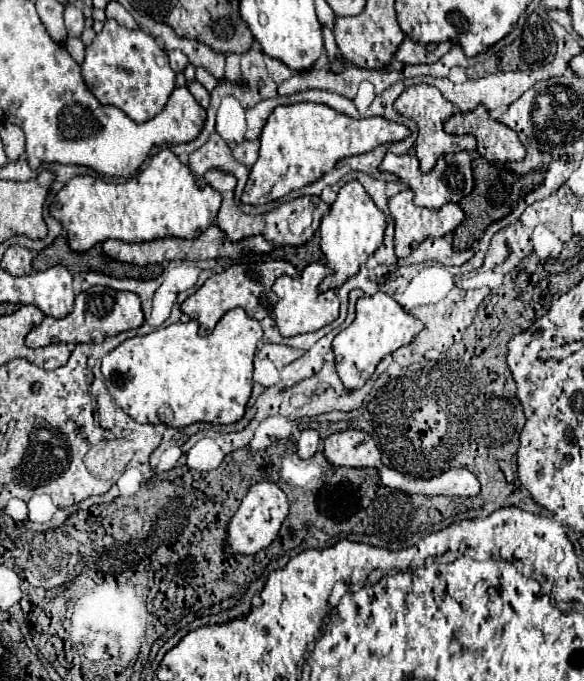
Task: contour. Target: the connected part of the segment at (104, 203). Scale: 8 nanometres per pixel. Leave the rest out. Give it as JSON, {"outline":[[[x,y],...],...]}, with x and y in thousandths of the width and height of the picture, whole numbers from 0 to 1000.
{"outline":[[[291,222],[267,225],[253,245],[216,269],[188,269],[158,257],[127,260],[89,295],[86,313],[116,339],[123,369],[147,369],[182,351],[219,357],[260,354],[274,348],[332,351],[360,333],[373,316],[380,286],[363,275],[342,278],[322,242]]]}

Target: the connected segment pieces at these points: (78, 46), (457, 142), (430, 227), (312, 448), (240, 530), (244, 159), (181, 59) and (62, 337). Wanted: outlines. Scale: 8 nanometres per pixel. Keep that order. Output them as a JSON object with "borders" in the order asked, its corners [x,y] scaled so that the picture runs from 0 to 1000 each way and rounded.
{"borders":[[[[116,54],[113,63],[110,63],[110,69],[113,69],[113,75],[123,81],[123,87],[130,93],[144,90],[144,63],[134,54]]],[[[719,122],[719,125],[705,125],[699,128],[678,148],[675,148],[675,160],[692,169],[692,172],[702,172],[716,181],[716,204],[712,204],[712,231],[719,236],[719,248],[723,254],[733,254],[743,242],[747,242],[747,233],[753,228],[764,228],[764,225],[784,225],[784,222],[812,222],[815,219],[815,204],[812,198],[767,198],[757,184],[764,181],[764,175],[771,172],[771,166],[777,166],[777,154],[771,148],[764,148],[757,142],[757,137],[740,128],[740,125],[729,125],[729,122]]],[[[702,278],[685,280],[682,286],[664,292],[664,307],[668,307],[668,316],[671,316],[675,327],[678,327],[675,366],[678,366],[682,377],[702,374],[733,348],[757,348],[757,345],[777,339],[795,322],[795,310],[781,298],[764,298],[750,310],[743,310],[743,307],[729,307],[729,304],[712,304],[705,298],[705,292],[709,292],[709,283]]],[[[524,630],[524,633],[517,633],[517,639],[510,645],[510,668],[517,674],[527,674],[545,662],[545,653],[548,653],[545,636],[538,630]]],[[[438,709],[428,715],[428,721],[414,733],[408,750],[401,753],[401,759],[390,768],[387,800],[394,800],[397,812],[421,812],[421,815],[442,812],[445,806],[459,803],[473,791],[479,771],[490,759],[493,759],[493,733],[486,727],[486,721],[473,709]]],[[[414,207],[401,216],[401,233],[432,245],[442,233],[442,207]]],[[[291,75],[288,84],[291,84],[291,98],[295,98],[301,107],[312,104],[312,101],[322,95],[322,87],[318,87],[318,81],[315,81],[312,75]]],[[[154,421],[151,427],[140,427],[130,433],[127,457],[106,468],[92,465],[75,465],[75,471],[58,480],[45,492],[45,507],[48,510],[75,510],[82,504],[171,504],[178,495],[219,486],[219,483],[236,483],[247,474],[247,460],[236,433],[226,427],[195,427],[188,421]]]]}

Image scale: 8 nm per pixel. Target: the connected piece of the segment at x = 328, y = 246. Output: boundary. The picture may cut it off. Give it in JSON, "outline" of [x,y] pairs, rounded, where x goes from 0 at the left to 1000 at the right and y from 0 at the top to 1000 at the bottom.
{"outline":[[[613,266],[592,269],[579,280],[579,292],[568,298],[565,313],[551,319],[551,330],[548,330],[548,366],[558,374],[562,392],[568,398],[606,407],[616,389],[627,386],[630,374],[654,360],[658,336],[661,336],[661,319],[640,301],[640,295],[623,280],[623,275]]]}

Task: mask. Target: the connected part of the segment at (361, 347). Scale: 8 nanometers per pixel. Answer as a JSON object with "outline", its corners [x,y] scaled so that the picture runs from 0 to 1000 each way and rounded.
{"outline":[[[647,427],[637,436],[620,436],[610,445],[610,468],[589,486],[572,495],[572,521],[575,521],[575,545],[592,571],[616,571],[640,548],[644,536],[664,518],[699,507],[719,486],[723,471],[705,465],[688,454],[688,448],[664,430]]]}

